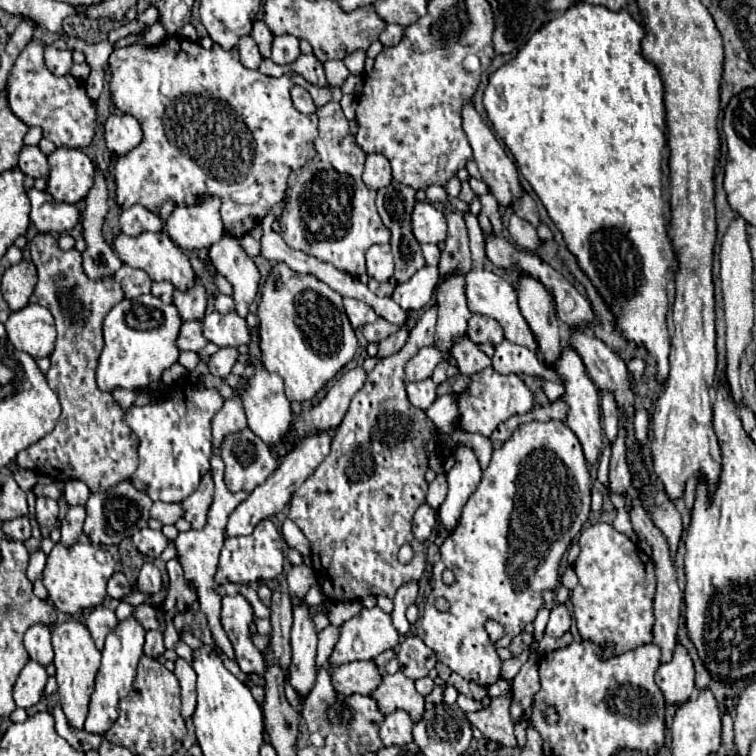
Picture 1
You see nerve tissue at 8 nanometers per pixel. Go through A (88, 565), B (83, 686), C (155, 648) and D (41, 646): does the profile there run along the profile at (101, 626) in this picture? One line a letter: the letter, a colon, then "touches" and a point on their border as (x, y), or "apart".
A: touches (95, 607)
B: touches (91, 636)
C: apart
D: apart

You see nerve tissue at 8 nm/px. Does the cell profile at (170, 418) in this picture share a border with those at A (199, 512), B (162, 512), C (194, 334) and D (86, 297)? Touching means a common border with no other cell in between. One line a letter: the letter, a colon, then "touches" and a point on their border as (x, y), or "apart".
A: touches (194, 490)
B: touches (165, 502)
C: apart
D: touches (138, 444)

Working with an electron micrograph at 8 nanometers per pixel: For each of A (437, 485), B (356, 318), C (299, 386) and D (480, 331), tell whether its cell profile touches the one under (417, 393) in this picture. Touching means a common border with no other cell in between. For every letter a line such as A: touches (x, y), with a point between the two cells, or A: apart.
A: apart
B: apart
C: apart
D: apart

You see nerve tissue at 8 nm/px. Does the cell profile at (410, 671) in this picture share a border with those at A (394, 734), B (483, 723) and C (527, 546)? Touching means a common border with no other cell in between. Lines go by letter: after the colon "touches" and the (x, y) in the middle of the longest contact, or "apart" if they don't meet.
A: apart
B: apart
C: touches (428, 646)

